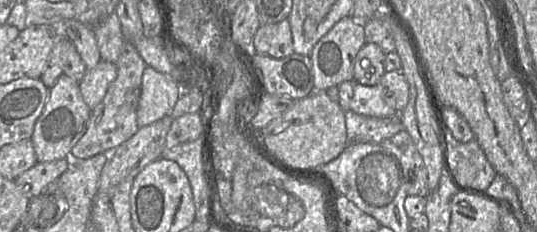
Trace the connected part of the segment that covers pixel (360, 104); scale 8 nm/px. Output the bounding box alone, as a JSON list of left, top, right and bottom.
[350,83,399,117]

